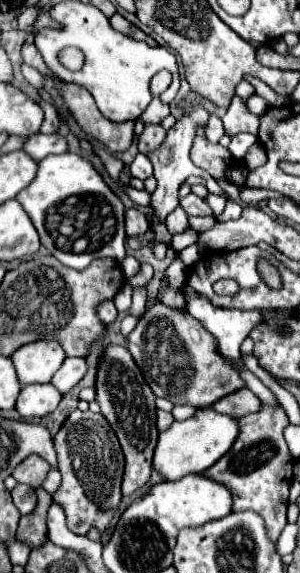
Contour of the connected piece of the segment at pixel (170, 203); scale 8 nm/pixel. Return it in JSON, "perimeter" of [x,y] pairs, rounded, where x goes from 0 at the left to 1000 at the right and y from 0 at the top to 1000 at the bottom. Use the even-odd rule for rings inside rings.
{"perimeter":[[[623,188],[610,195],[610,202],[583,213],[583,220],[557,230],[557,241],[537,251],[537,258],[523,258],[517,265],[497,269],[497,279],[503,279],[510,297],[517,297],[510,307],[523,311],[523,332],[503,339],[503,363],[510,363],[510,373],[530,387],[543,387],[557,380],[557,373],[597,360],[597,325],[603,325],[603,318],[617,318],[643,304],[663,304],[683,312],[687,326],[700,335],[757,346],[727,318],[697,302],[657,293],[630,276],[630,262],[637,262],[637,251],[643,251],[643,241],[650,241],[650,223],[670,220],[670,216],[690,216],[690,206],[697,206],[690,192]]]}

